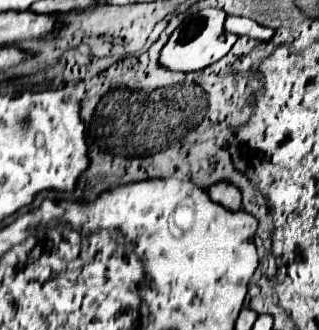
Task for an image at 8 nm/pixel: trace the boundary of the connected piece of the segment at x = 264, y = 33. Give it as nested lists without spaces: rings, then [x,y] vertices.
[[[228,16],[226,18],[226,30],[230,30],[236,36],[248,36],[248,38],[262,40],[262,42],[266,42],[274,36],[272,28],[264,28],[250,18],[238,18],[238,16]]]

